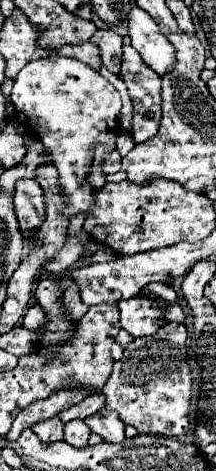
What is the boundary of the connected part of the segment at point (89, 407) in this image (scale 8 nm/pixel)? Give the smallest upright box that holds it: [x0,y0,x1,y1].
[59,395,105,423]

